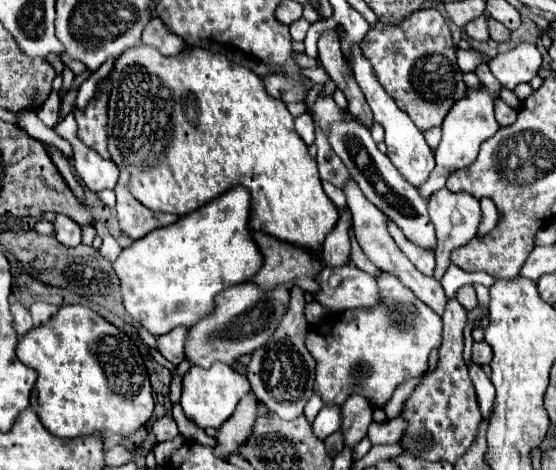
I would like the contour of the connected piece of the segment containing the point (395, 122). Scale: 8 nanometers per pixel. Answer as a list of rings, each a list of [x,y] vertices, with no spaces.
[[[360,45],[350,47],[350,61],[352,61],[354,77],[356,77],[358,85],[360,85],[362,93],[364,93],[364,97],[366,97],[370,109],[372,109],[372,113],[374,113],[374,121],[380,123],[380,125],[384,127],[384,131],[386,131],[386,139],[384,139],[384,143],[386,143],[386,147],[388,147],[388,153],[386,153],[386,155],[392,157],[394,167],[404,175],[404,179],[406,179],[408,183],[412,183],[414,187],[420,187],[422,183],[428,181],[428,177],[430,177],[430,173],[432,173],[432,169],[434,169],[434,165],[436,165],[436,163],[434,163],[434,151],[428,147],[428,143],[424,141],[422,131],[416,129],[414,121],[408,117],[408,113],[404,113],[404,111],[396,105],[396,101],[392,101],[392,97],[388,97],[388,93],[386,93],[386,91],[382,89],[382,85],[376,81],[376,73],[374,73],[370,61],[364,57]]]

